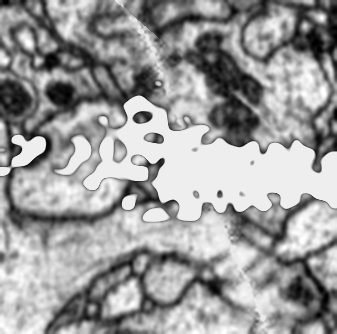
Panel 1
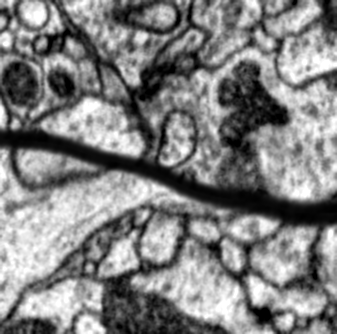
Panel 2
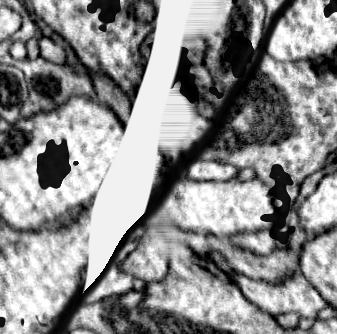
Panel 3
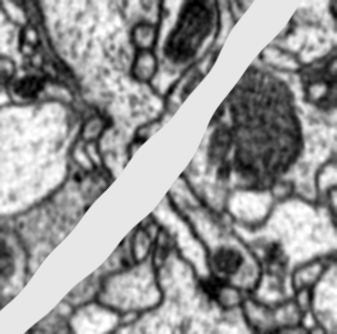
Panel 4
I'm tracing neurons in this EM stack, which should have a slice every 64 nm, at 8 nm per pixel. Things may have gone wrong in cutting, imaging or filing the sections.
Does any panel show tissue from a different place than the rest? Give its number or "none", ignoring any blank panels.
none

